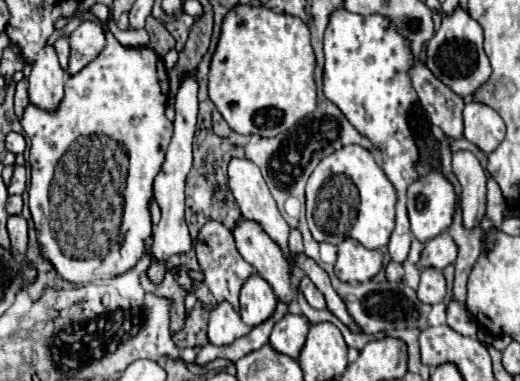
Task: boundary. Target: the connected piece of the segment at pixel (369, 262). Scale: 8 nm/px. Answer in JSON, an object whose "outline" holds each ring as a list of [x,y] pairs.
{"outline":[[[346,239],[338,245],[338,261],[334,265],[334,273],[340,281],[370,281],[382,269],[380,251],[370,251],[354,239]]]}

